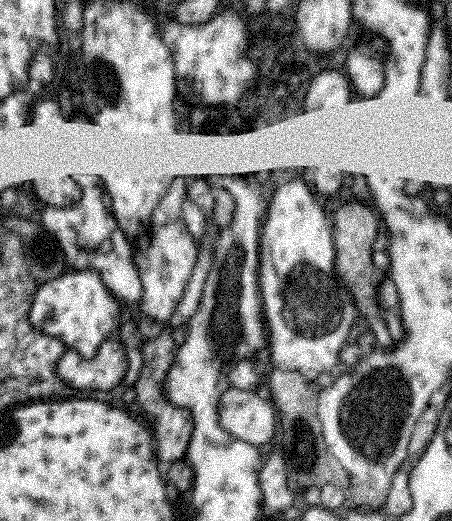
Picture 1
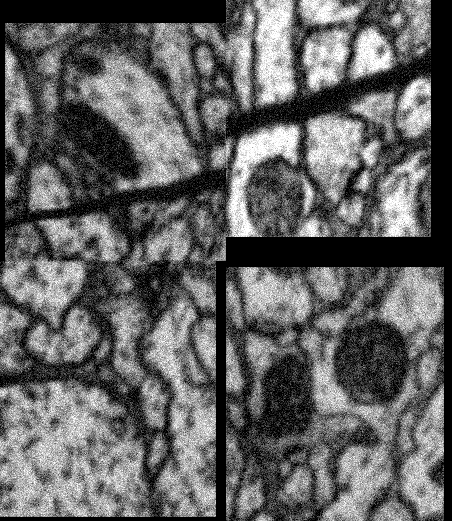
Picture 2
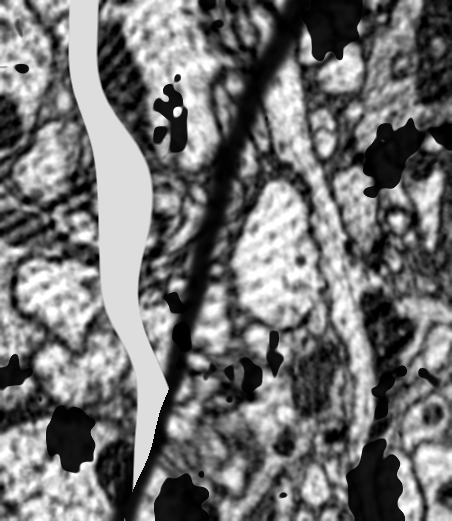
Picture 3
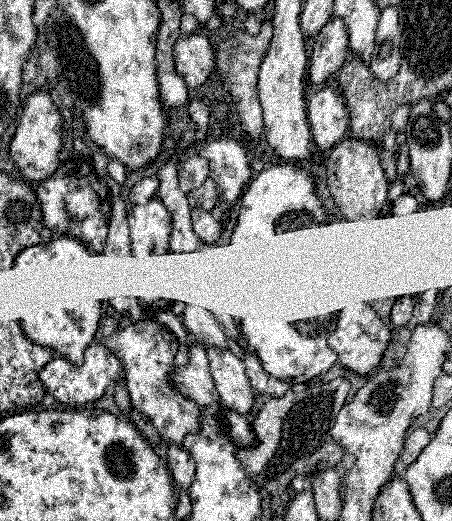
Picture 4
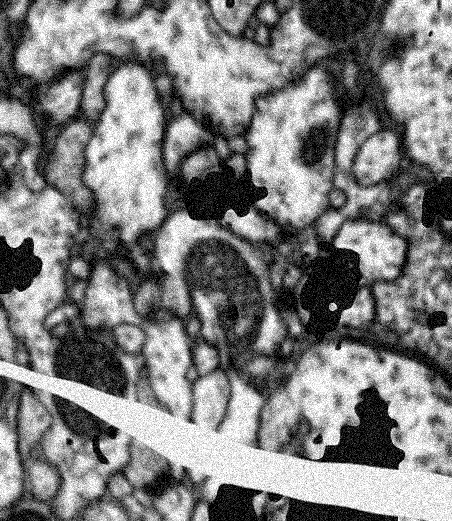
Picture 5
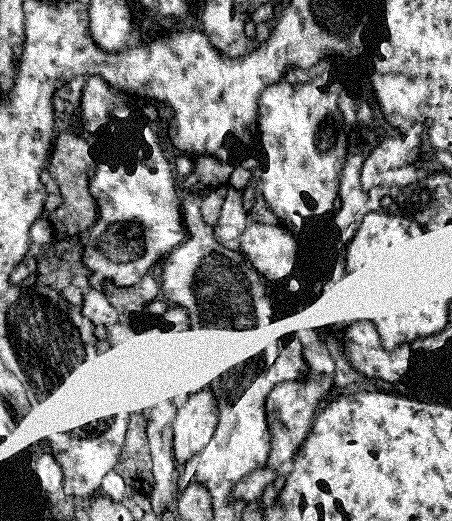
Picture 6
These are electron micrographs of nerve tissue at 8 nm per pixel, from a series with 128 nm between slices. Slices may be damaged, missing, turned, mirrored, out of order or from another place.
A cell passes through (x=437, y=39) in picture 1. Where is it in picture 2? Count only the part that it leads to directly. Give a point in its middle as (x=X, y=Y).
(x=417, y=112)

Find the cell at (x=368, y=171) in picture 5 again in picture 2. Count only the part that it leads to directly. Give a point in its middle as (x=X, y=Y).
(x=48, y=201)

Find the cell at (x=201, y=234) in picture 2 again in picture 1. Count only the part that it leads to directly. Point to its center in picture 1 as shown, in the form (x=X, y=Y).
(x=193, y=218)

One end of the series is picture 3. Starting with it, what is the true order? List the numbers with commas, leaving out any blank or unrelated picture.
3, 4, 2, 1, 6, 5

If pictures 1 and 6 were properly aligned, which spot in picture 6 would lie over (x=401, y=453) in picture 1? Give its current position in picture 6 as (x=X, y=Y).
(x=31, y=401)

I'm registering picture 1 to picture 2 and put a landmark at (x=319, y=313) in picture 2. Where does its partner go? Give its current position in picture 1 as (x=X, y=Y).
(x=340, y=366)

